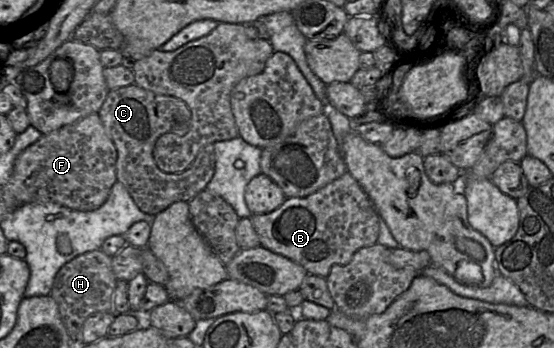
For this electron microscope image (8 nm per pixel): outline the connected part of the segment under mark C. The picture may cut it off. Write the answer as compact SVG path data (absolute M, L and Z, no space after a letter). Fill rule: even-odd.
M131 84L110 90L98 115L117 151L117 181L125 186L142 212L156 215L174 202L189 202L203 191L212 179L215 171L213 144L204 146L189 167L180 173L165 173L154 161L152 151L156 140L162 134L184 135L189 131L191 111L183 100L173 96L158 95Z

